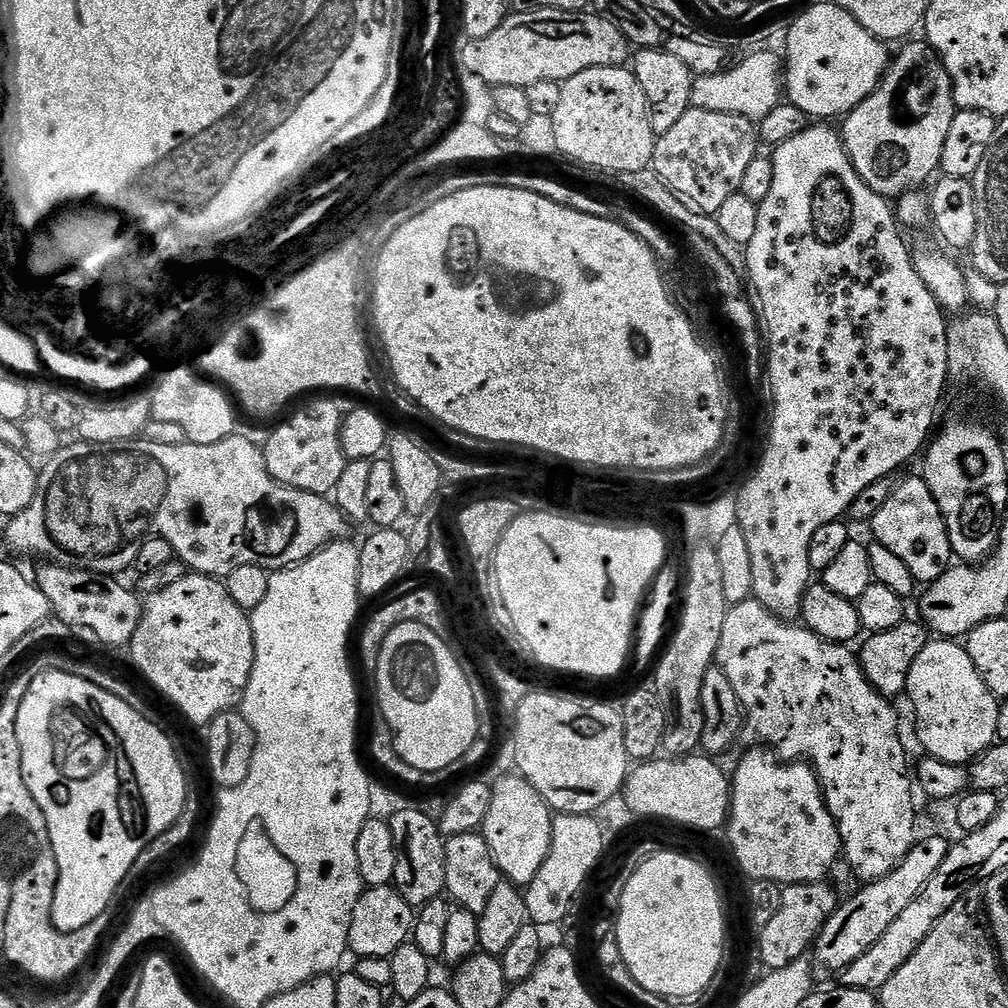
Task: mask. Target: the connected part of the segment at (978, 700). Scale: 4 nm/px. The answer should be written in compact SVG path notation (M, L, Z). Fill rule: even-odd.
M952 638L929 639L922 654L914 658L914 666L910 666L906 696L912 699L912 712L916 715L916 736L931 759L947 764L967 765L997 743L1000 700L988 689L986 682L982 682L982 674L974 670L974 662L970 662L970 654L963 643Z

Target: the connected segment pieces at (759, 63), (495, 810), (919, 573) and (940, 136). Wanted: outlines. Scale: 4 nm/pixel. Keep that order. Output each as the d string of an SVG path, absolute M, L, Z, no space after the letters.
M749 51L745 60L737 59L723 72L696 76L690 90L691 107L714 110L714 114L738 114L753 122L766 118L774 106L782 103L782 60L774 53L764 51Z
M504 776L492 784L490 810L484 819L482 835L486 846L490 846L496 869L507 883L527 886L534 874L542 870L542 862L546 862L546 854L550 854L553 815L542 794L523 776Z
M916 474L893 487L886 506L874 514L870 521L871 539L877 544L886 546L898 559L910 569L910 574L917 582L931 582L947 572L954 560L950 534L938 510L938 502L930 494L930 486L923 475Z
M927 42L912 43L905 43L901 47L905 48L897 56L895 53L874 94L870 94L870 98L863 100L842 120L844 149L848 152L854 170L858 170L862 179L885 198L899 198L906 192L924 186L920 184L927 185L937 175L942 162L942 150L946 147L946 137L950 134L950 122L954 122L958 111L952 93L952 79L941 64L939 54Z

